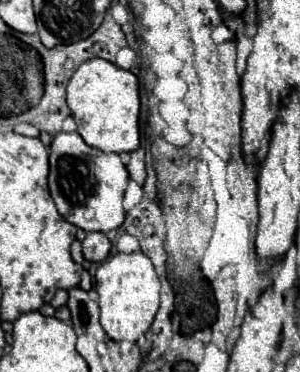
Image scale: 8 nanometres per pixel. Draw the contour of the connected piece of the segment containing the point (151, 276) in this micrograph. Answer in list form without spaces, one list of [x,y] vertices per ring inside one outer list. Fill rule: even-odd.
[[[143,251],[115,253],[103,261],[95,273],[95,291],[99,295],[101,325],[113,341],[137,341],[153,323],[159,309],[159,277],[151,259]]]

